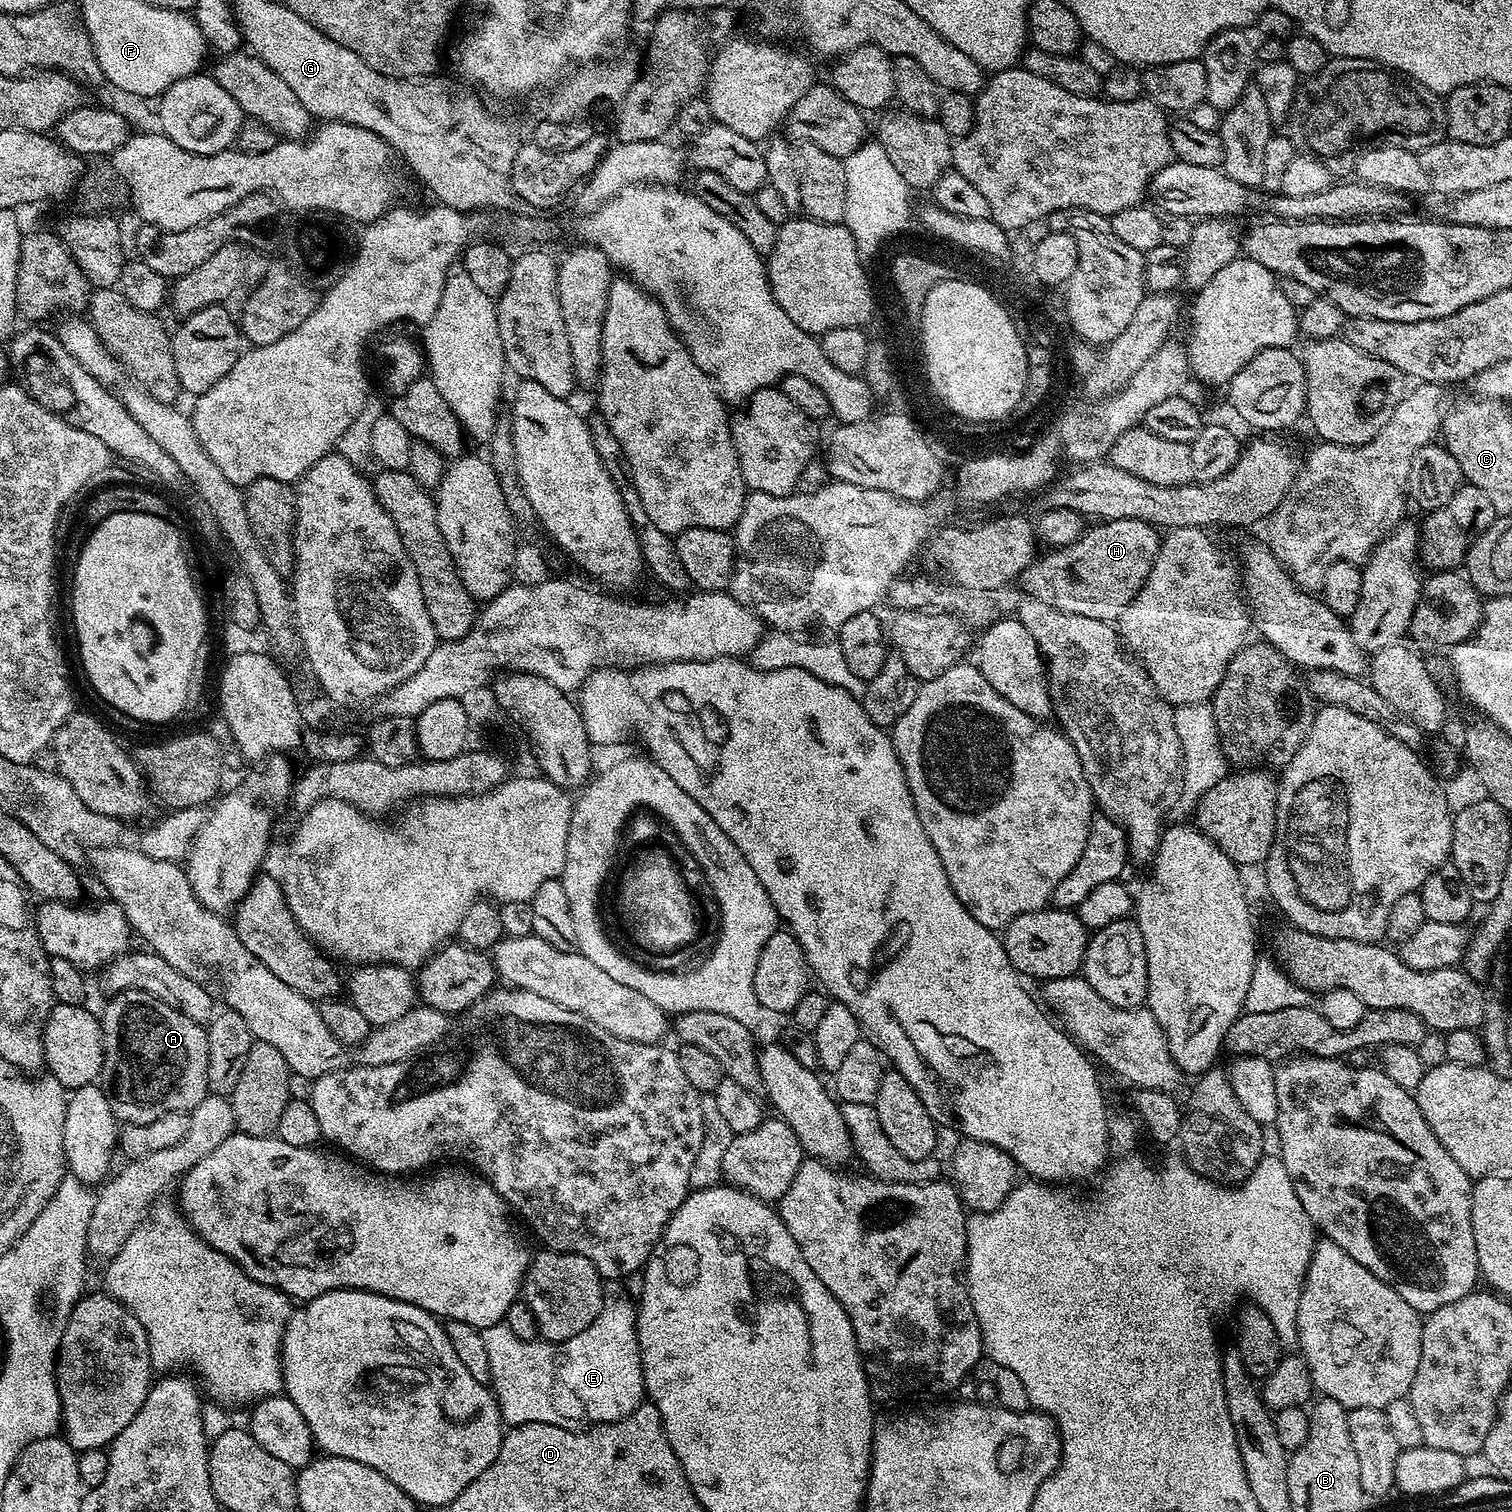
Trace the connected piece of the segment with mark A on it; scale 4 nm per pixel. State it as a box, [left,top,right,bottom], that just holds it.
[98,988,208,1124]

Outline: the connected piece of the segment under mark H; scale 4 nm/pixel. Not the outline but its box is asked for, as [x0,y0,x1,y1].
[1018,518,1161,622]

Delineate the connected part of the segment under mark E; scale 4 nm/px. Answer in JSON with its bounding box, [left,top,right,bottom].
[483,1280,646,1430]

